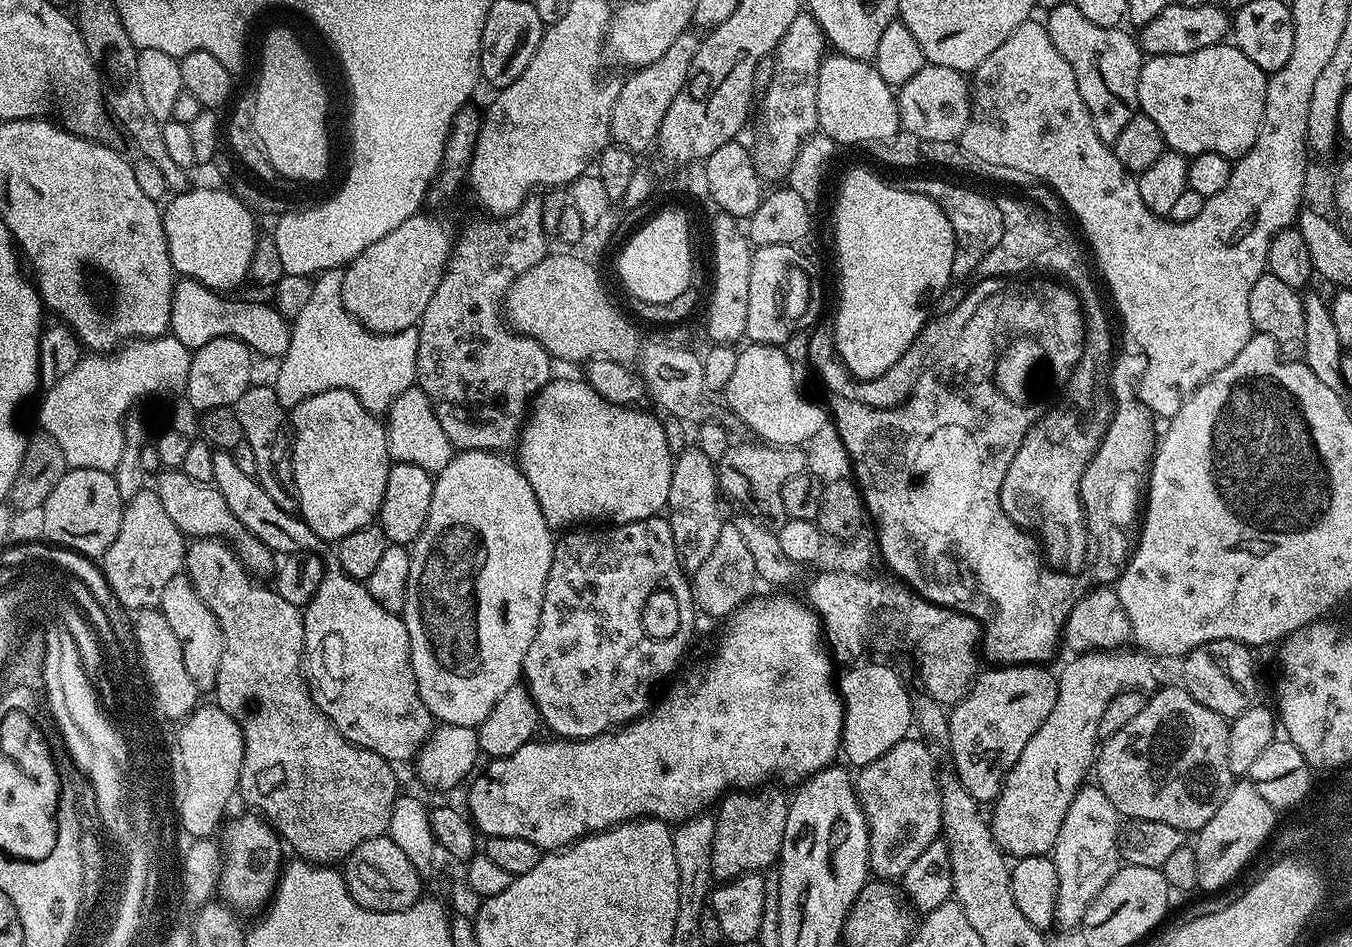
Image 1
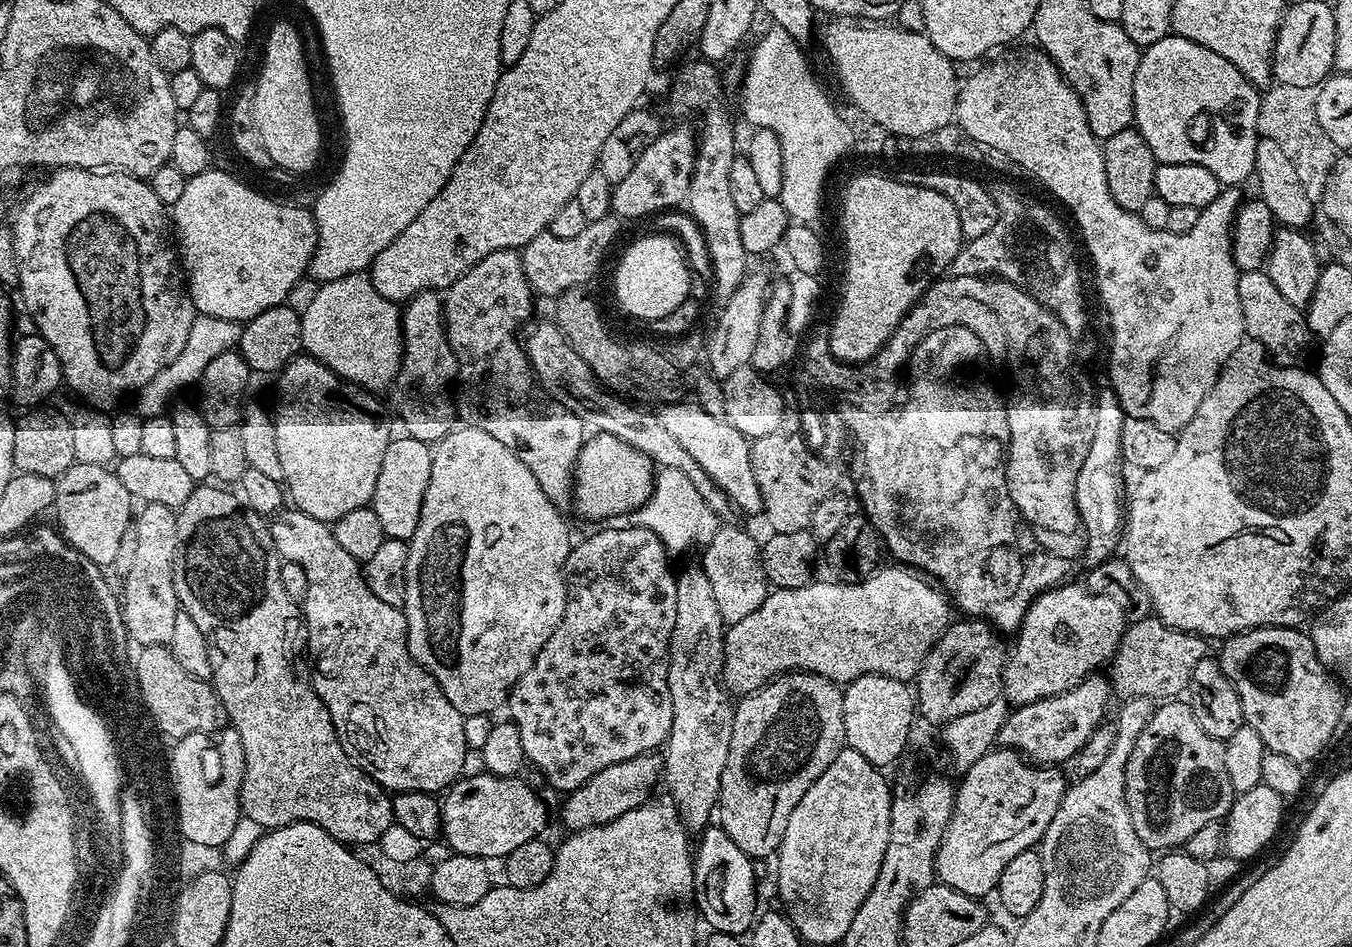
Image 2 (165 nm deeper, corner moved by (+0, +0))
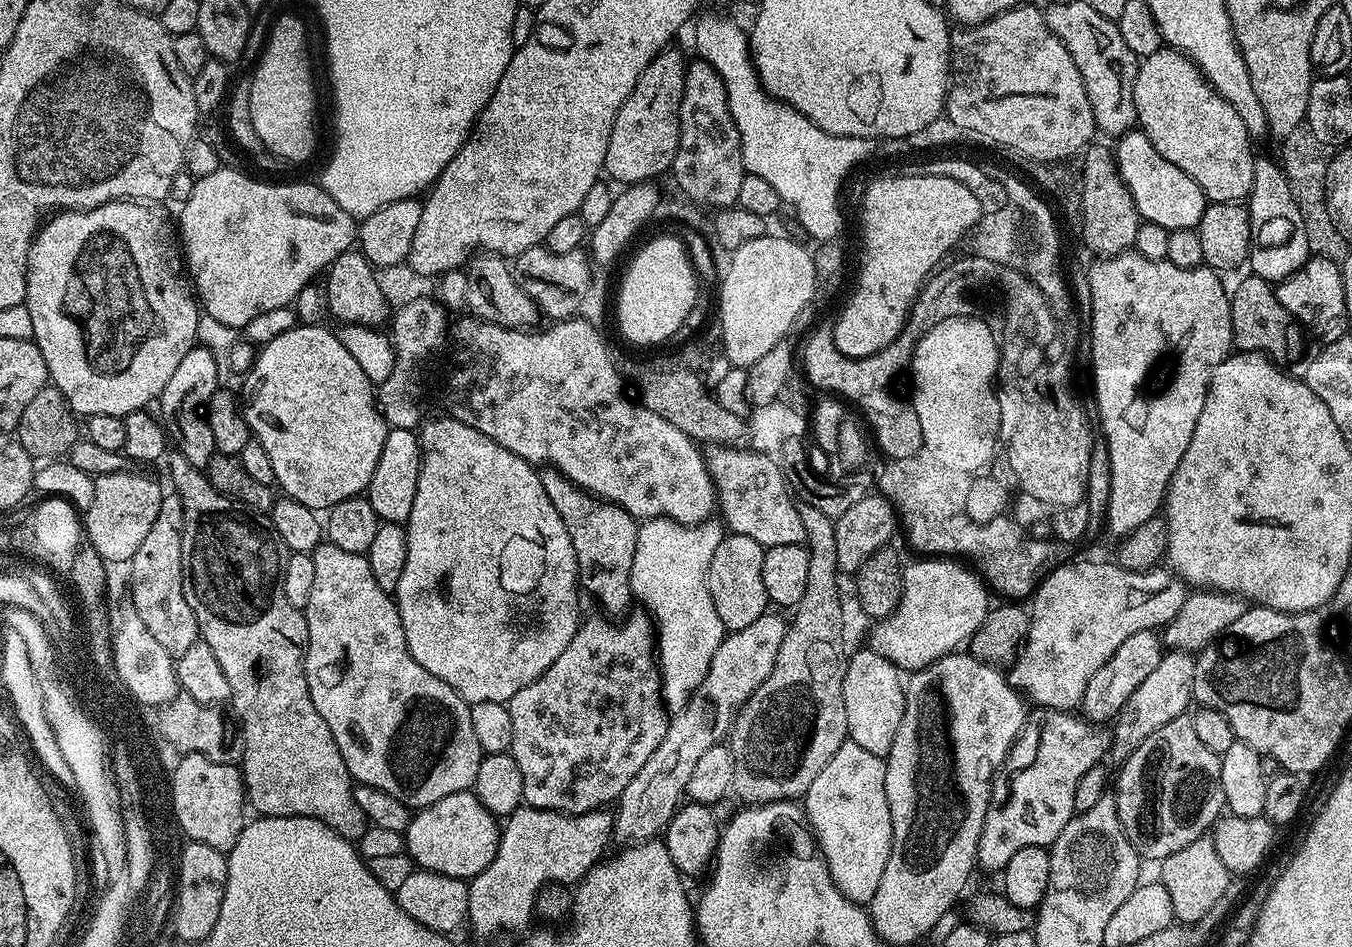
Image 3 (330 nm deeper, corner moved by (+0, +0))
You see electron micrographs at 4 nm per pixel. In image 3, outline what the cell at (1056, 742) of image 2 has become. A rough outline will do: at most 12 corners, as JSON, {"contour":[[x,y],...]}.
{"contour":[[1159,631],[1130,634],[1090,677],[1080,700],[1093,722],[1119,716],[1157,669]]}

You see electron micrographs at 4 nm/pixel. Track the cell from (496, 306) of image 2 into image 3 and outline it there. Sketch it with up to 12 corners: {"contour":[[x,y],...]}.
{"contour":[[540,472],[579,587],[609,617],[634,604],[640,528],[617,504]]}

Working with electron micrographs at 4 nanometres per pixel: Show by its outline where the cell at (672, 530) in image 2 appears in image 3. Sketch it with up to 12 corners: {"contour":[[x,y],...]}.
{"contour":[[716,518],[640,524],[632,594],[672,714],[726,635],[708,585]]}

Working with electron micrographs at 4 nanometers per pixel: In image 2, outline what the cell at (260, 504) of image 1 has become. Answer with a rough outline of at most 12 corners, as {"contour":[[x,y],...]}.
{"contour":[[270,524],[306,570],[306,652],[346,754],[443,793],[465,716],[331,527]]}

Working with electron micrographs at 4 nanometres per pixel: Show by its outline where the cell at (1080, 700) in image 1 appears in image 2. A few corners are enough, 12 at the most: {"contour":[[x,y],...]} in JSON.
{"contour":[[1155,615],[1127,625],[1110,661],[1120,698],[1176,698],[1205,637]]}

